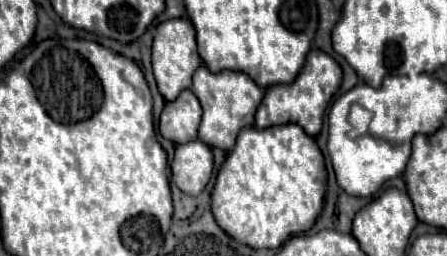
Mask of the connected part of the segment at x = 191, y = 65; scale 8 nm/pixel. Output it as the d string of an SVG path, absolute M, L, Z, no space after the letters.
M185 18L161 22L153 38L153 72L155 72L155 80L161 96L167 102L173 102L183 90L191 88L191 76L199 66L201 66L201 58L197 54L193 24Z

